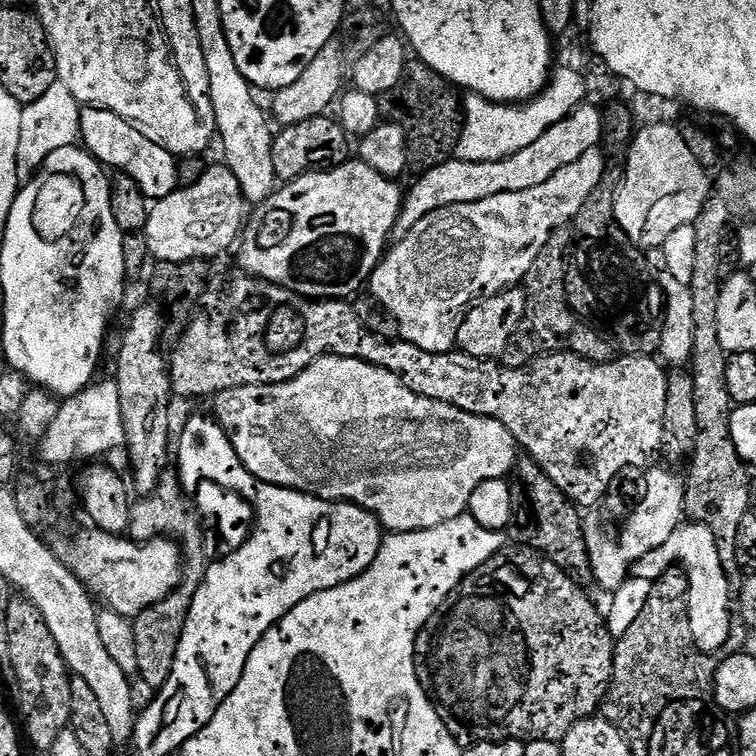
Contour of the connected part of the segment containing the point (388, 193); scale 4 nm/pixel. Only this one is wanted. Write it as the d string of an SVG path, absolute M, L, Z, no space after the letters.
M358 158L349 159L347 164L339 164L336 168L330 168L322 172L307 172L306 175L298 177L296 180L289 180L283 186L277 187L276 191L255 209L256 212L251 213L250 219L247 221L246 227L242 232L242 239L239 241L240 248L240 264L239 266L245 273L251 277L264 280L267 284L277 284L286 290L294 290L303 296L311 296L314 300L344 300L352 298L360 287L367 285L372 278L372 272L380 265L381 260L386 255L386 249L389 247L390 239L393 235L396 219L400 216L400 208L404 204L405 193L400 192L399 183L396 180L386 178L382 174L378 174L378 170L370 170L370 166L366 166Z

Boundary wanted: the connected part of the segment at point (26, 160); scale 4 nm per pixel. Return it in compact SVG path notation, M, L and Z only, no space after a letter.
M56 83L32 104L20 108L20 133L18 134L18 178L31 181L41 166L54 154L54 150L71 148L80 140L80 110L82 105L62 83Z

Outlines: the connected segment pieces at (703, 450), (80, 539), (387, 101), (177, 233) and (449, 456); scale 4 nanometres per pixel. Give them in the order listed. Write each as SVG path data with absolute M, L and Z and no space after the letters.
M713 191L694 224L696 265L690 285L694 298L694 350L690 361L690 375L698 406L698 438L687 465L684 511L689 521L710 526L718 554L728 574L731 591L739 594L745 573L736 562L736 535L742 518L749 515L748 503L752 500L752 488L748 485L749 465L745 464L738 450L734 450L734 442L730 438L730 418L734 405L730 390L726 390L726 362L729 353L724 352L722 342L718 342L718 294L722 283L718 278L718 264L722 238L729 229L728 200L722 193Z
M89 527L87 531L76 532L72 537L56 536L50 540L50 547L97 601L105 600L103 603L118 614L134 618L162 602L180 585L184 557L175 540L161 538L137 544L131 538L112 536L99 528Z
M410 62L402 70L398 86L386 90L378 99L381 117L389 124L400 126L402 134L406 134L408 167L413 173L429 172L456 156L456 143L464 129L462 96L456 85L442 78L442 74L425 64Z
M227 166L208 168L189 188L177 187L168 196L161 196L149 207L148 221L143 230L143 236L148 243L148 254L153 261L162 263L189 263L191 260L214 261L228 247L237 243L242 229L246 224L246 201L242 194L242 186L238 186L238 178Z
M322 356L316 360L312 365L302 374L298 374L292 380L287 380L281 384L259 384L258 386L242 386L234 390L226 390L220 392L214 398L216 404L216 412L214 411L214 419L217 424L224 428L224 433L230 438L230 442L234 446L234 450L238 454L238 458L242 458L242 466L246 466L246 470L250 470L250 474L254 474L254 478L258 478L267 484L273 484L279 488L293 488L295 492L305 492L307 496L317 496L323 500L339 500L346 504L357 504L360 508L365 508L370 514L374 514L374 518L380 523L381 529L387 530L389 533L393 532L417 532L418 530L430 530L430 526L442 526L442 522L450 522L450 518L458 518L465 515L468 510L468 503L470 502L470 494L474 494L474 490L478 490L478 486L482 486L482 482L487 480L502 480L505 479L515 469L516 461L518 459L518 445L515 438L510 434L510 430L506 430L506 426L502 426L502 422L498 422L494 418L486 418L485 416L475 416L461 408L455 408L453 404L446 402L438 402L430 398L422 398L418 394L414 394L411 390L403 384L397 376L390 374L390 370L379 368L373 364L367 364L361 360L354 358L346 358L345 356Z

